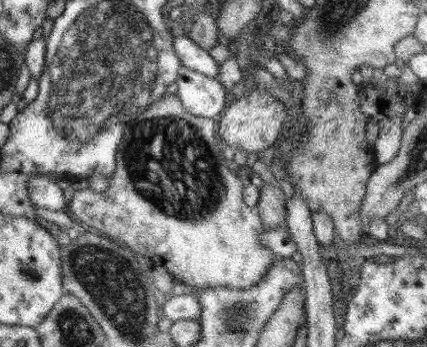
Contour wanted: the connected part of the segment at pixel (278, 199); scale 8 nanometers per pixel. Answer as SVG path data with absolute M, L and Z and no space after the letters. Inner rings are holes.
M264 183L260 189L260 199L253 210L261 217L268 228L284 228L287 231L285 218L286 195L281 187Z

